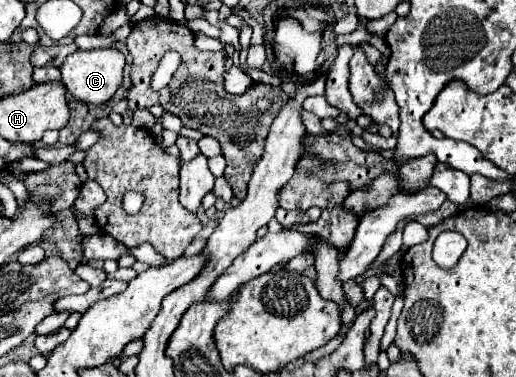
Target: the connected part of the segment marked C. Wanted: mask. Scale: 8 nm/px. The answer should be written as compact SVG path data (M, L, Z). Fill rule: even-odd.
M95 48L95 50L77 50L71 54L63 66L63 84L71 92L75 100L87 102L87 104L105 104L113 98L113 94L119 90L123 82L123 68L125 68L125 56L117 48Z

